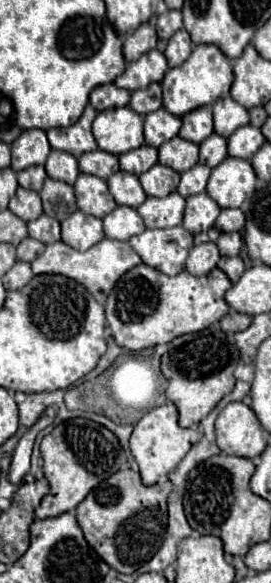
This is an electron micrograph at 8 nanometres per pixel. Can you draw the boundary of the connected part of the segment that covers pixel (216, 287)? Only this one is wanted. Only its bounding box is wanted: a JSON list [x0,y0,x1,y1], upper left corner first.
[105,264,231,352]

